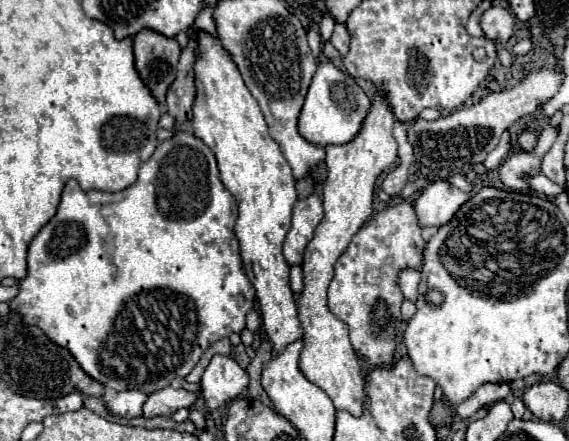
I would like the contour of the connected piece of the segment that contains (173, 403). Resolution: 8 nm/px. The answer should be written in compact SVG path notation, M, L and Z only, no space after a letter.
M164 387L160 391L154 391L148 395L148 401L144 403L144 417L172 417L172 413L180 407L190 409L200 397L198 391L186 391L186 389L174 389L174 387Z

